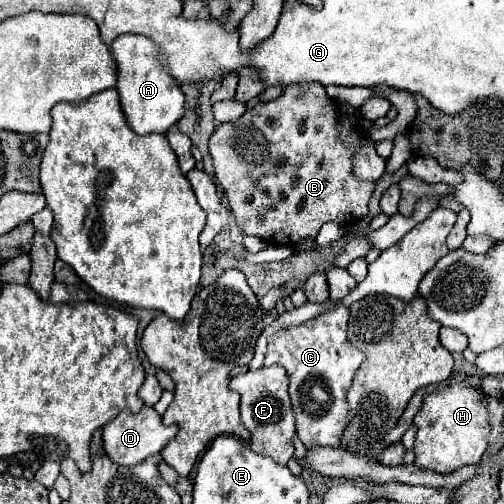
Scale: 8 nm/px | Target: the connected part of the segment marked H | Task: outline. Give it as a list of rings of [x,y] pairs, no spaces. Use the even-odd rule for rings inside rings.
[[[453,375],[445,389],[425,395],[413,425],[417,429],[413,445],[417,467],[447,475],[465,465],[477,465],[487,451],[487,437],[491,433],[485,393],[469,383],[469,375]]]

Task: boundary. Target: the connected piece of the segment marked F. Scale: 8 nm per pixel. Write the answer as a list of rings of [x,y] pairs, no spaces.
[[[273,365],[261,367],[257,371],[247,371],[233,377],[229,389],[241,395],[241,423],[251,433],[251,451],[271,457],[279,465],[287,465],[295,451],[295,415],[289,401],[289,377],[285,369],[281,369],[281,365]]]

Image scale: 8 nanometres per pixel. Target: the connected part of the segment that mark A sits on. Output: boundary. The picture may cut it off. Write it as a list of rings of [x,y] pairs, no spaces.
[[[125,35],[117,37],[117,41],[111,45],[111,51],[119,69],[117,91],[129,127],[137,135],[167,133],[169,127],[173,127],[185,115],[185,95],[179,83],[167,71],[167,65],[161,59],[161,49],[149,37]]]

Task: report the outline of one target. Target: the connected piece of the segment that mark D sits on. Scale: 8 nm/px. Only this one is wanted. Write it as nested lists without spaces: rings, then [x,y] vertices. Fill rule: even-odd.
[[[143,407],[137,415],[131,415],[125,409],[109,425],[103,427],[103,447],[105,447],[105,453],[109,455],[109,459],[113,463],[123,465],[123,467],[135,467],[141,461],[145,461],[147,457],[161,453],[161,449],[171,439],[175,439],[177,433],[179,433],[179,427],[177,425],[165,427],[161,423],[161,417],[155,413],[153,407]]]

